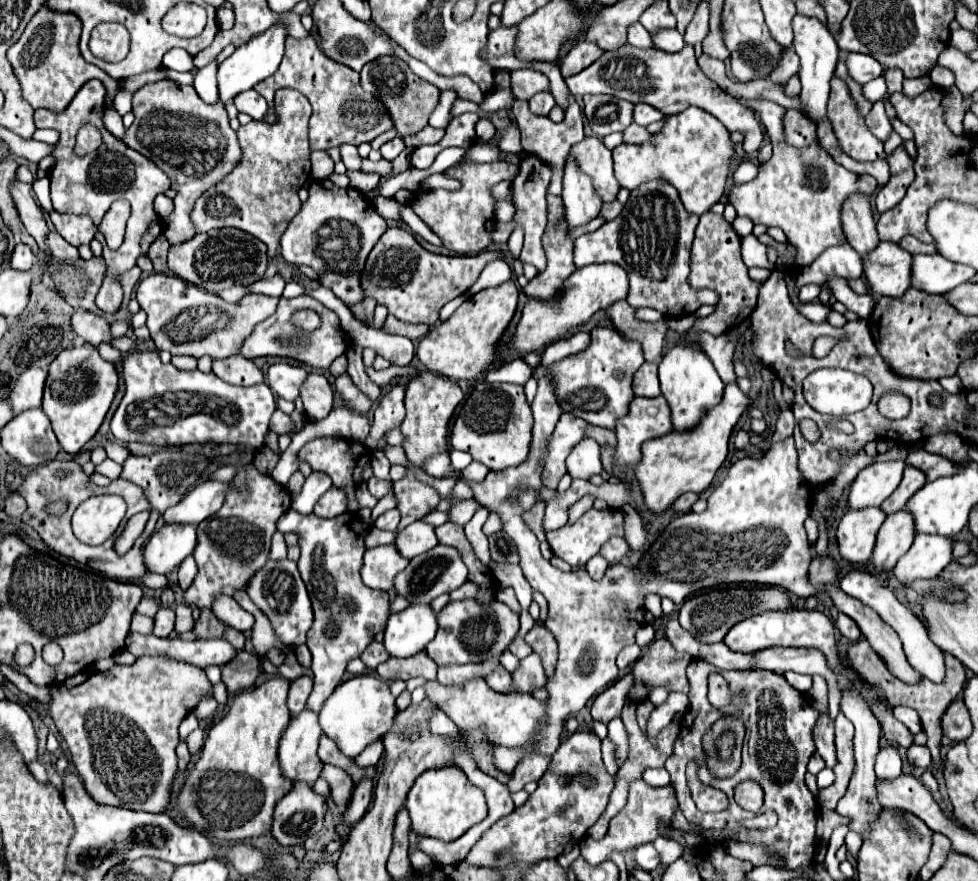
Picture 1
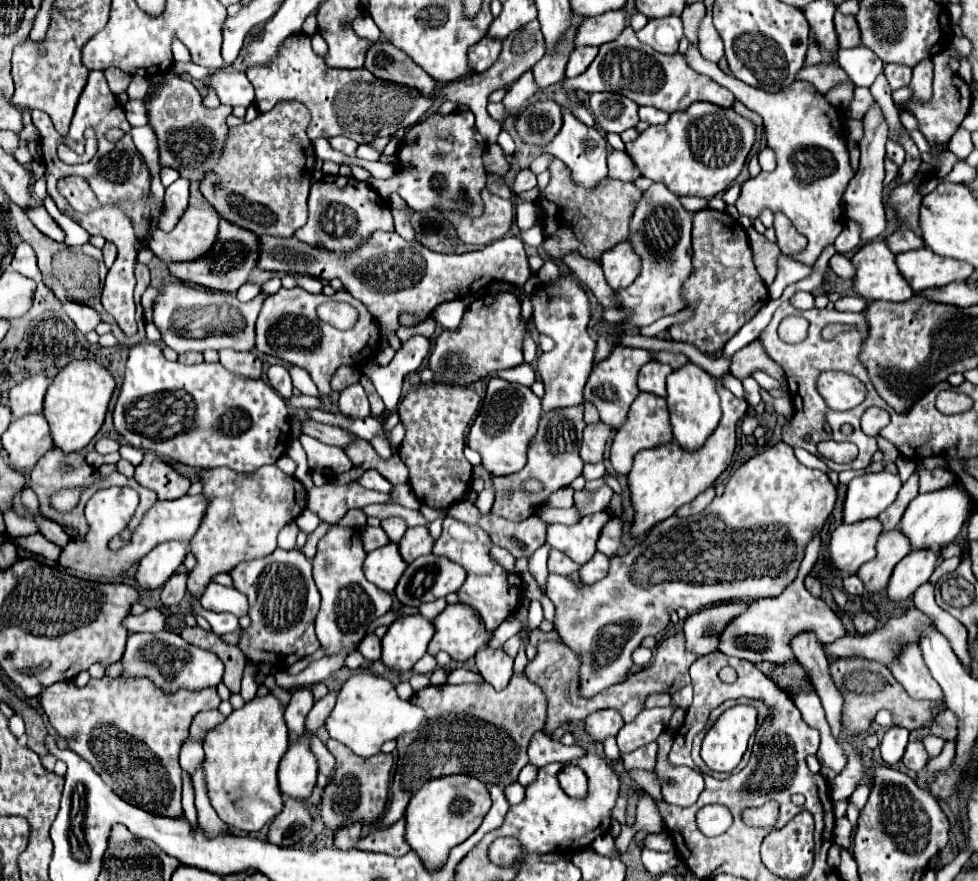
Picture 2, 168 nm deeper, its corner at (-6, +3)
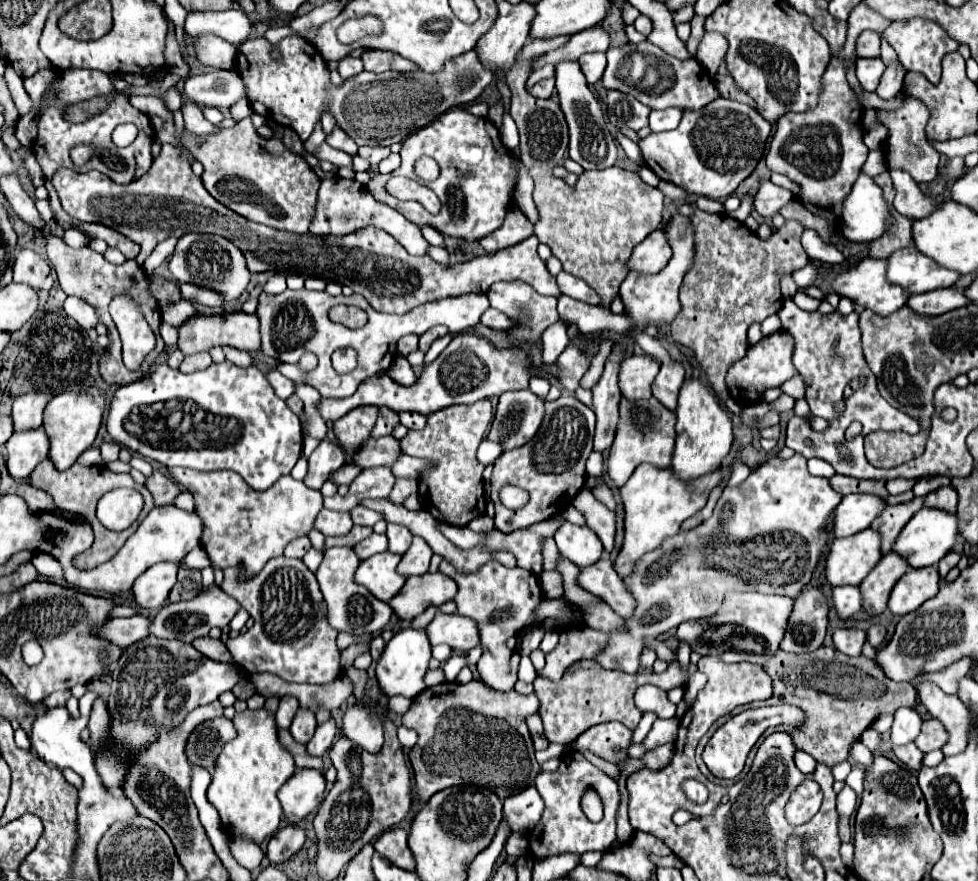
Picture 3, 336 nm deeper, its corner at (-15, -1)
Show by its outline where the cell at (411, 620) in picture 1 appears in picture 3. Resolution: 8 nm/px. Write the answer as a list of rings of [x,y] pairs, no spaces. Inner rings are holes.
[[[401,629],[393,635],[393,639],[385,645],[385,651],[377,663],[377,681],[385,695],[405,695],[405,697],[417,697],[423,689],[423,677],[427,673],[431,659],[431,643],[425,629]]]

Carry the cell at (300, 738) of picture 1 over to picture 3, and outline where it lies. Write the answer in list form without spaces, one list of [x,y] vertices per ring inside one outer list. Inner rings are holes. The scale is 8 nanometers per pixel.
[[[296,768],[277,797],[283,805],[283,815],[289,823],[299,823],[307,813],[317,809],[323,801],[326,780],[316,769]]]

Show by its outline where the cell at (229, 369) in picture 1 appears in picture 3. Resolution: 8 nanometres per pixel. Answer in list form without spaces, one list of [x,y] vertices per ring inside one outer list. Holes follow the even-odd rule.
[[[223,347],[225,355],[227,355],[227,361],[235,363],[237,367],[251,367],[253,365],[253,359],[247,351],[239,351],[239,349],[233,349],[233,347]]]

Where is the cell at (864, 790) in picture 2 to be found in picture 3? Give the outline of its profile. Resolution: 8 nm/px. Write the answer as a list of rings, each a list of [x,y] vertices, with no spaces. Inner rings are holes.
[[[861,741],[851,747],[851,757],[853,757],[857,763],[865,765],[867,769],[871,769],[871,765],[873,765],[873,753],[871,753]]]

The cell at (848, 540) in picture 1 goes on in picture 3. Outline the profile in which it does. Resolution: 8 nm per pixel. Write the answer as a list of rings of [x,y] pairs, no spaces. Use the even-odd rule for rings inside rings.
[[[875,529],[835,539],[827,555],[827,581],[837,585],[861,585],[881,559],[881,537]]]

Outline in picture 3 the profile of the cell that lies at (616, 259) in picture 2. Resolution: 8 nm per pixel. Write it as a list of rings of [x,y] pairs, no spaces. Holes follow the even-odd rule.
[[[657,229],[633,249],[633,255],[629,257],[627,267],[629,271],[637,271],[643,275],[655,275],[667,265],[669,257],[671,257],[671,247],[663,231]]]

